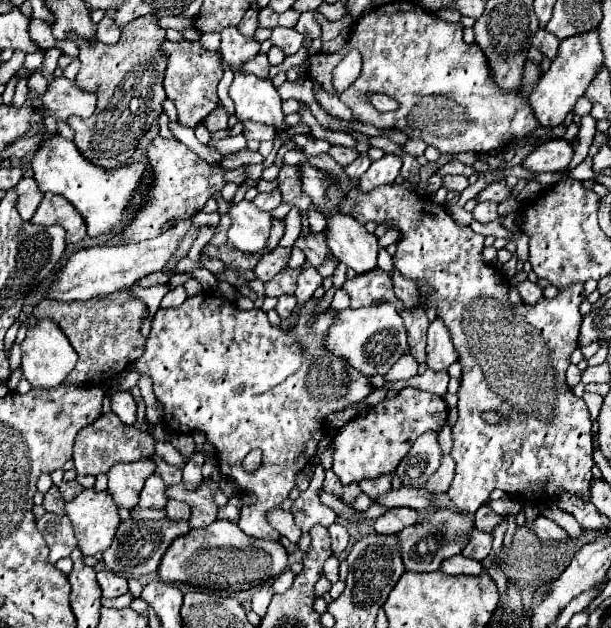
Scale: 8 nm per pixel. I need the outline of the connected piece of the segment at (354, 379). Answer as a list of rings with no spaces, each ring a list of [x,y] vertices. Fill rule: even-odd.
[[[206,292],[196,294],[196,296],[192,296],[192,298],[186,298],[186,300],[184,300],[180,306],[176,306],[176,308],[160,308],[160,310],[154,314],[152,332],[150,332],[150,338],[146,340],[146,350],[144,350],[144,354],[136,360],[136,366],[134,366],[134,370],[142,372],[142,374],[148,374],[148,376],[152,378],[152,382],[154,382],[154,394],[156,394],[158,402],[162,404],[162,410],[164,410],[164,424],[166,424],[166,428],[168,428],[168,430],[174,430],[174,432],[184,432],[184,434],[196,432],[196,430],[204,432],[204,434],[208,436],[208,442],[214,446],[214,450],[216,450],[216,454],[218,454],[220,472],[222,472],[224,476],[234,478],[234,480],[240,484],[242,490],[254,492],[254,494],[258,496],[258,502],[256,502],[256,504],[252,504],[252,506],[242,506],[240,522],[238,522],[238,526],[242,528],[242,532],[246,532],[248,536],[254,536],[254,538],[278,540],[278,532],[266,522],[266,512],[272,510],[274,506],[280,506],[282,500],[288,498],[288,492],[294,488],[296,474],[298,474],[300,470],[304,470],[304,468],[310,464],[310,458],[314,456],[318,442],[320,442],[320,440],[324,438],[324,434],[326,434],[326,432],[324,432],[324,418],[326,418],[330,412],[344,410],[344,408],[348,408],[348,406],[352,406],[352,404],[362,402],[362,400],[372,392],[372,388],[370,388],[366,376],[354,372],[344,360],[340,360],[340,358],[336,358],[334,354],[326,352],[326,348],[322,346],[322,338],[326,336],[328,326],[332,326],[332,322],[336,320],[336,312],[334,312],[332,308],[328,308],[328,310],[324,310],[324,312],[320,312],[320,314],[312,314],[312,310],[314,310],[314,306],[316,306],[318,302],[320,302],[320,300],[314,300],[314,298],[308,300],[306,306],[304,306],[302,312],[300,312],[298,324],[296,324],[292,330],[282,332],[278,326],[270,326],[266,314],[264,314],[260,308],[254,308],[254,310],[236,310],[236,304],[230,302],[230,300],[226,300],[226,298],[218,298],[218,296],[206,294]],[[254,448],[260,448],[260,450],[264,452],[264,456],[262,456],[262,466],[260,466],[254,474],[248,474],[248,472],[242,468],[242,460],[244,460],[244,456],[246,456],[250,450],[254,450]]]

